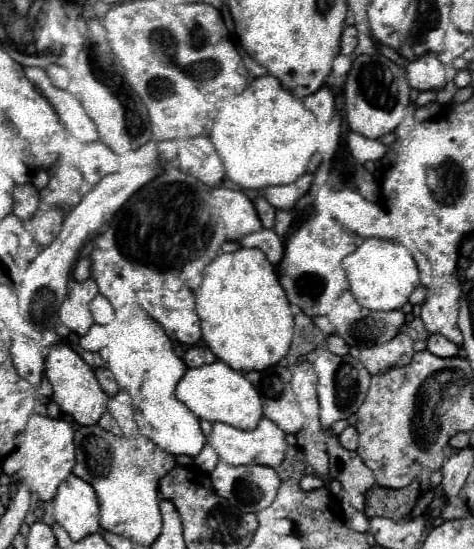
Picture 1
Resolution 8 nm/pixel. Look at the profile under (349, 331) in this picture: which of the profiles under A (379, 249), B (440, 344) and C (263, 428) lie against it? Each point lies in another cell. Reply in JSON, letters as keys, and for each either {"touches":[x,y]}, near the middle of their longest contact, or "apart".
{"A":{"touches":[369,308]},"B":"apart","C":"apart"}

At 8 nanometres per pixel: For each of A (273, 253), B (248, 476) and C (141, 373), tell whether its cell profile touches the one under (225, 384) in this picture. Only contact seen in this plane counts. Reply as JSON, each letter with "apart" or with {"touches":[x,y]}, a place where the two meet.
{"A":"apart","B":"apart","C":{"touches":[180,400]}}

